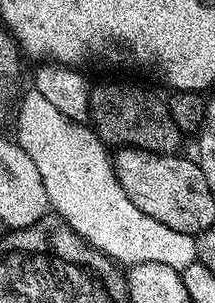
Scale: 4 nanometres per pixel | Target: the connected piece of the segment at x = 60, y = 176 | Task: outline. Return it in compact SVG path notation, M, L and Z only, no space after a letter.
M57 63L39 65L42 66L34 73L34 90L24 94L23 97L21 94L16 105L16 114L18 113L16 140L40 171L49 208L71 225L85 241L119 263L126 262L130 267L144 263L164 263L179 271L188 268L192 261L198 260L195 234L172 231L172 227L152 219L152 215L144 215L144 211L140 211L136 203L132 203L132 199L126 197L126 192L118 186L117 180L110 178L112 165L108 160L108 153L106 157L107 146L89 124L81 125L78 122L85 122L90 116L91 86L86 85L85 79L78 74L81 72L77 68Z

